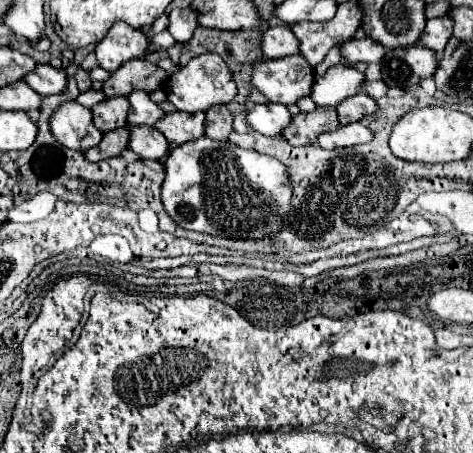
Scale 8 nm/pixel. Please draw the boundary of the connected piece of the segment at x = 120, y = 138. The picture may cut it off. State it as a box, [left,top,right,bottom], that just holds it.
[83,128,129,162]

